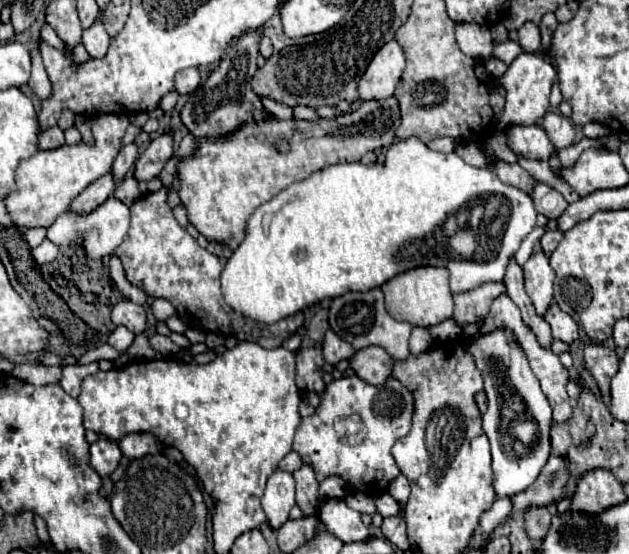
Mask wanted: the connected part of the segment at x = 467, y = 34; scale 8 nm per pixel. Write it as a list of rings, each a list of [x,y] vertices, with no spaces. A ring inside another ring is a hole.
[[[457,24],[457,44],[459,48],[479,60],[479,62],[487,62],[493,56],[493,38],[489,34],[489,30],[485,26],[477,26],[477,24]]]

